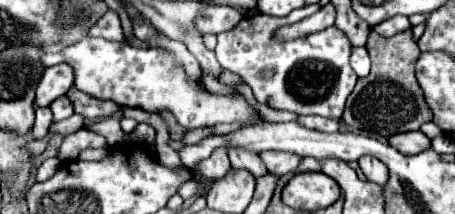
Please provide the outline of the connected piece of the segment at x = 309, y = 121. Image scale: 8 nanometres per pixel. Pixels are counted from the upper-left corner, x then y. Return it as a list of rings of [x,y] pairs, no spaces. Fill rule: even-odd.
[[[300,116],[298,122],[306,128],[314,128],[314,130],[320,130],[320,132],[338,132],[342,128],[340,120],[324,118],[324,116]]]

